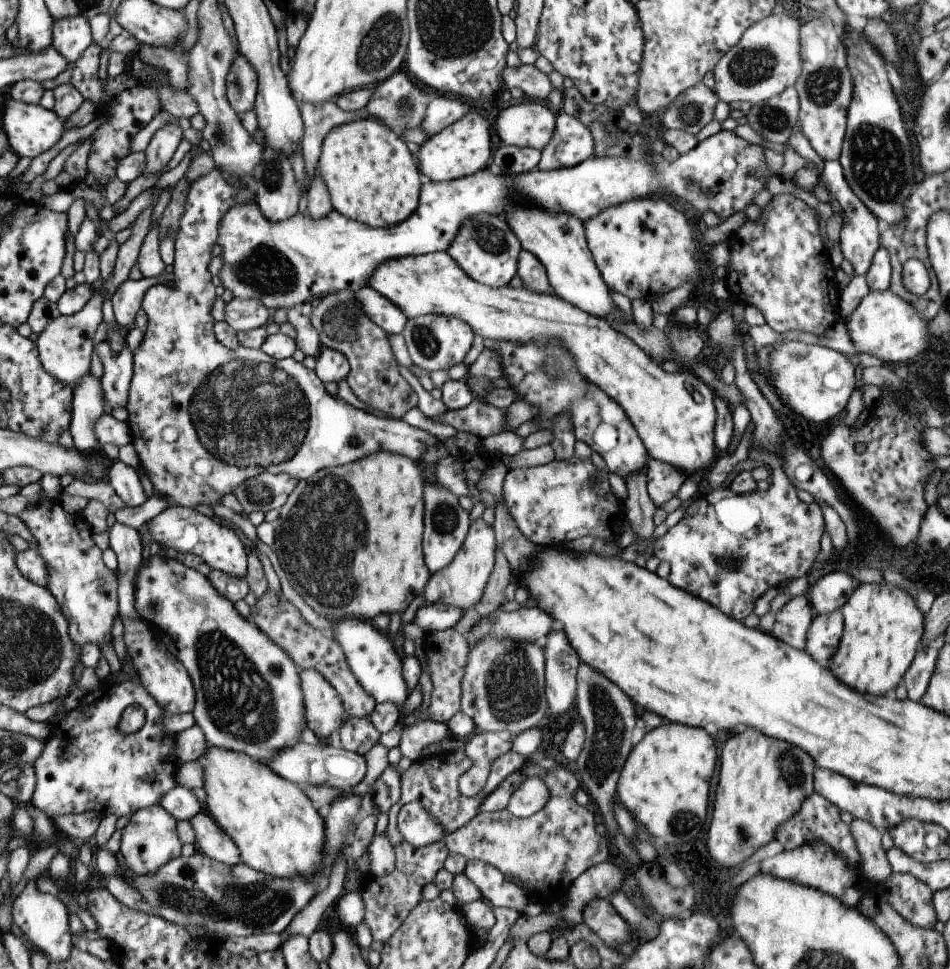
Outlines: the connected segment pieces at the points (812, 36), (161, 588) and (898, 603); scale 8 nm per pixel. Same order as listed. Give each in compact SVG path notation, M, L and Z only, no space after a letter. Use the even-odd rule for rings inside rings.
M821 19L803 23L799 27L799 40L801 70L794 84L798 98L798 129L823 161L837 161L846 127L847 105L853 92L850 72L847 70L845 49L840 41L838 30Z
M149 555L147 560L141 560L141 564L135 571L133 579L134 586L134 609L142 621L145 621L152 634L162 641L166 649L180 662L180 665L186 670L191 679L194 688L194 705L191 709L194 718L194 724L197 725L204 734L206 744L216 746L225 750L232 750L243 753L258 761L270 761L281 749L292 747L300 742L301 730L303 730L303 695L300 687L298 668L294 662L287 656L287 653L275 644L263 631L260 631L254 624L242 617L223 595L216 593L214 586L207 580L206 576L198 573L196 570L189 569L188 566L181 564L176 558L159 555Z
M859 584L840 611L842 633L825 667L862 695L881 697L892 692L918 651L924 616L904 590L887 584Z

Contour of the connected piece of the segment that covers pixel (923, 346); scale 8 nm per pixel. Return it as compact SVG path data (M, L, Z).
M891 291L869 292L862 298L856 309L848 314L839 326L847 332L858 353L878 358L883 364L904 364L912 356L927 350L927 328L915 309L895 296Z

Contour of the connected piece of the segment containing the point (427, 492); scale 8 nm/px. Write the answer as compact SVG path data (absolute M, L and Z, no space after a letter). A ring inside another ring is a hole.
M423 483L422 501L424 504L422 512L422 559L431 576L453 560L468 531L469 520L468 512L461 508L458 497L437 483Z

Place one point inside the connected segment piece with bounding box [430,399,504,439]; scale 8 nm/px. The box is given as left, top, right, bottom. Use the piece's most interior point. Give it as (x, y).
(477, 418)

